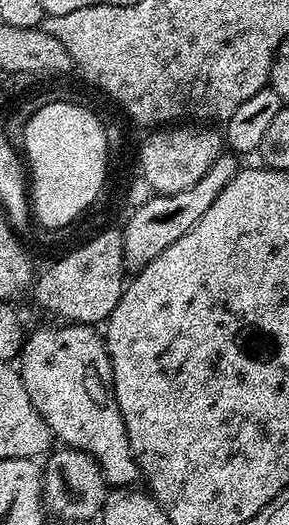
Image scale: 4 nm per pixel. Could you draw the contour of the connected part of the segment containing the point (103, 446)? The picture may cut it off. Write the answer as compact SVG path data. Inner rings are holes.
M89 325L57 326L61 327L41 327L38 331L28 332L25 348L19 356L19 370L23 385L27 389L27 397L31 397L31 405L35 405L45 424L64 446L73 447L96 459L110 488L136 484L139 479L137 462L131 453L127 429L123 425L119 405L113 396L113 366L104 338L98 332L96 335L93 332L96 330Z

